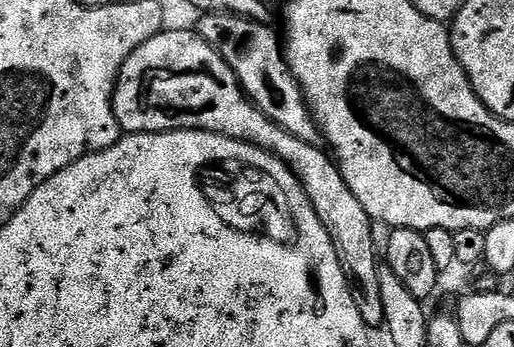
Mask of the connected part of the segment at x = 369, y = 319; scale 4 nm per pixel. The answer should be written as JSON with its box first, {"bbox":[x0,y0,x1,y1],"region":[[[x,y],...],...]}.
{"bbox":[113,29,385,328],"region":[[[163,29],[155,37],[151,37],[151,41],[143,41],[143,45],[139,45],[139,49],[135,49],[131,57],[127,57],[119,73],[117,87],[113,91],[113,112],[122,132],[130,135],[146,135],[147,133],[179,130],[210,131],[244,143],[253,143],[254,146],[271,152],[272,155],[285,162],[300,181],[315,209],[315,217],[323,221],[323,229],[327,229],[331,243],[335,245],[339,265],[343,265],[343,277],[347,277],[351,297],[355,297],[355,309],[359,309],[366,327],[380,328],[385,318],[383,317],[383,297],[379,290],[379,273],[382,269],[382,264],[379,262],[379,243],[377,247],[377,239],[373,236],[375,221],[367,213],[367,209],[363,209],[359,197],[351,193],[334,156],[327,151],[326,153],[320,151],[320,146],[314,143],[299,141],[299,137],[291,137],[287,129],[275,125],[275,121],[268,119],[254,103],[250,103],[245,92],[241,90],[235,73],[227,65],[227,61],[223,61],[220,53],[206,39],[201,38],[192,30],[189,30],[190,32],[169,30]]]}

